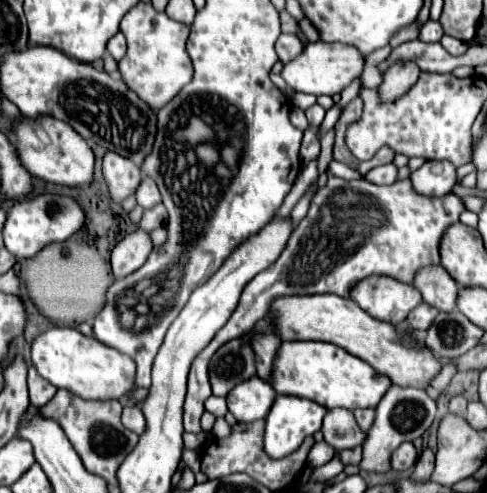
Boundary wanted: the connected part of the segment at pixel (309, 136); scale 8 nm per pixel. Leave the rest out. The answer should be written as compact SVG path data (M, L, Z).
M306 130L301 141L299 157L303 165L317 158L320 153L321 145L316 133Z

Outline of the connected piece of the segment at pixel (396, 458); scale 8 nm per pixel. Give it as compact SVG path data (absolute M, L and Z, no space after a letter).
M401 443L391 455L391 467L399 473L409 471L411 465L415 465L415 461L417 461L417 449L413 443Z

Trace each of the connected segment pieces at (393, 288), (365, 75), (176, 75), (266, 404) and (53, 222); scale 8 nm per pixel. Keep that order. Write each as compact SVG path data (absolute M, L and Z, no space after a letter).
M369 275L357 281L349 297L371 317L393 325L403 323L409 311L423 301L413 285L405 285L387 275Z
M387 45L383 48L373 51L371 54L369 54L366 57L363 73L361 74L361 80L362 80L362 86L367 86L367 87L362 88L360 90L360 93L361 93L361 91L363 91L363 89L378 89L380 83L383 81L383 78L381 76L382 74L378 69L378 65L387 59L387 57L390 55L391 51L392 51L391 46Z
M139 3L137 7L133 7L121 21L121 31L127 39L127 53L125 59L119 61L119 73L121 79L125 81L125 85L135 91L139 95L141 101L145 101L153 111L165 107L193 77L193 65L191 59L187 55L185 43L189 37L189 27L185 23L173 21L169 19L165 13L157 13L149 3Z
M255 375L253 379L247 379L229 391L227 407L237 421L251 423L267 417L275 397L277 393L273 391L273 387L265 379Z
M43 193L43 195L37 195L33 199L17 201L9 209L7 221L5 221L5 229L3 229L5 247L17 259L33 257L45 245L69 239L73 233L77 233L83 227L83 223L85 223L85 211L73 197L57 195L57 193Z

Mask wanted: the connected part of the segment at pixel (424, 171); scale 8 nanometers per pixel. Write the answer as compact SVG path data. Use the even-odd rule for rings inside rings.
M425 161L423 167L411 175L411 181L413 181L415 191L419 191L421 195L441 197L441 195L451 193L451 187L457 183L457 167L451 161Z

